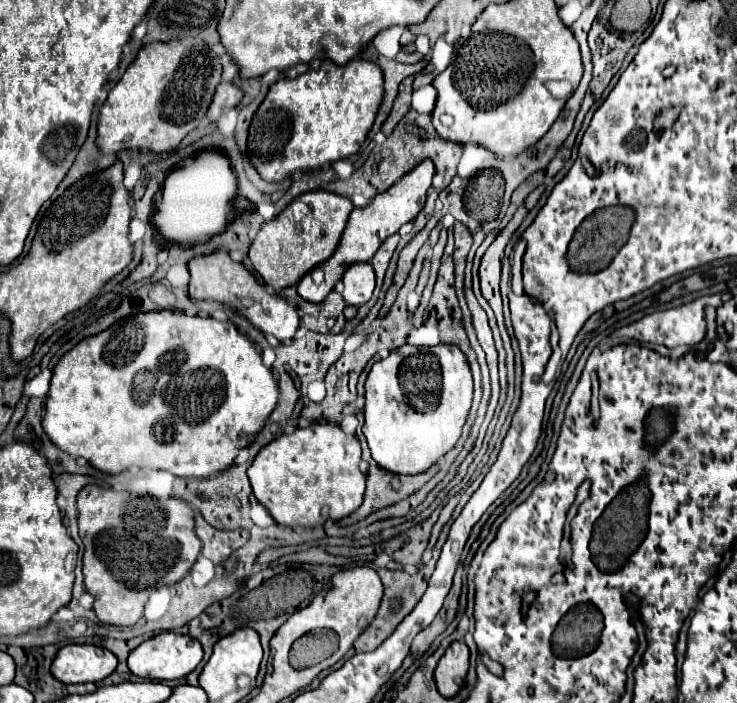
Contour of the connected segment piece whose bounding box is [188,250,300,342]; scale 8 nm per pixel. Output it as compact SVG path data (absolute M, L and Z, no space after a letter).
M212 252L206 256L196 256L188 262L188 270L190 270L190 300L214 300L220 304L228 304L236 310L240 310L254 328L258 328L264 334L274 336L276 340L284 342L284 340L292 340L298 326L300 326L300 318L296 314L296 308L290 306L284 298L276 296L276 294L268 294L266 288L262 284L258 284L258 280L240 264L234 262L228 252Z

